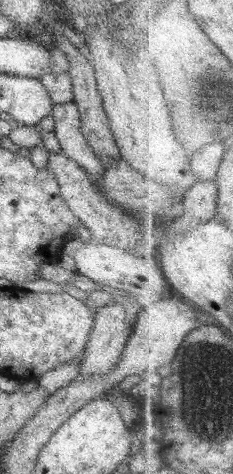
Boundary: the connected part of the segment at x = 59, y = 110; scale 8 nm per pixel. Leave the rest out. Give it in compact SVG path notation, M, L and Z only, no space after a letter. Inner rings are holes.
M74 101L53 105L52 113L54 133L62 148L62 152L74 159L79 166L88 171L95 180L101 179L107 170L97 154L93 152L82 133L80 111Z

